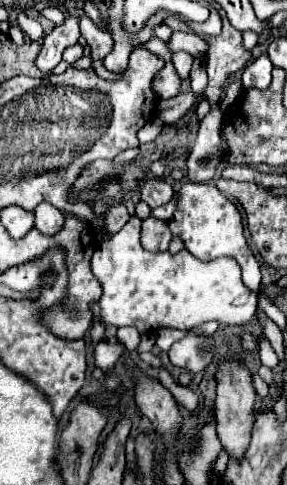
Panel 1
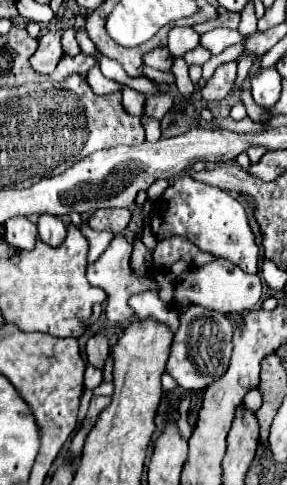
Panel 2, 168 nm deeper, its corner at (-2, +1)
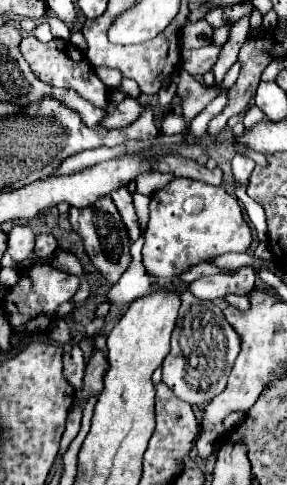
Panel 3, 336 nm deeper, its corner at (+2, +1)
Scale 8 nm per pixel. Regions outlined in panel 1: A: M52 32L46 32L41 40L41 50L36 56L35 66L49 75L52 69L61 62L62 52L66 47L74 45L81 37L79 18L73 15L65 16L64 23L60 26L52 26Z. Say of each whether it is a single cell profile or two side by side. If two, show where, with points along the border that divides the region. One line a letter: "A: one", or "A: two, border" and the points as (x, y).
A: one

